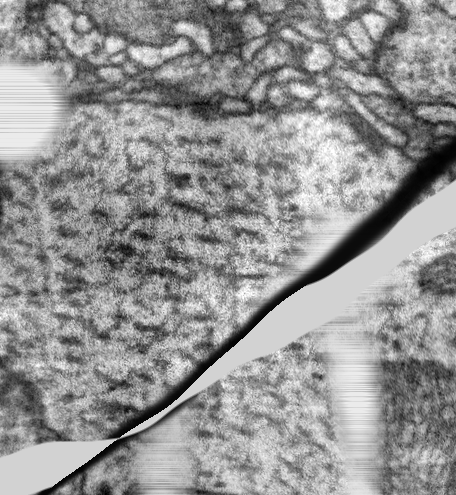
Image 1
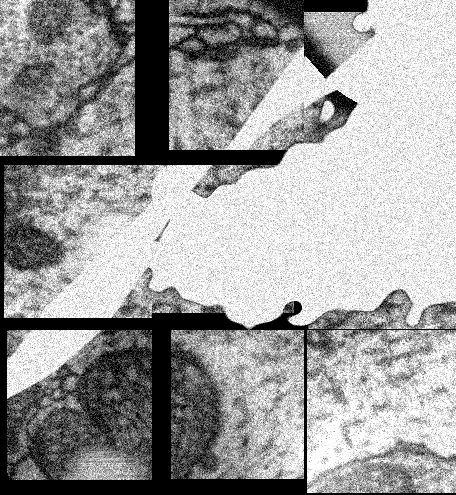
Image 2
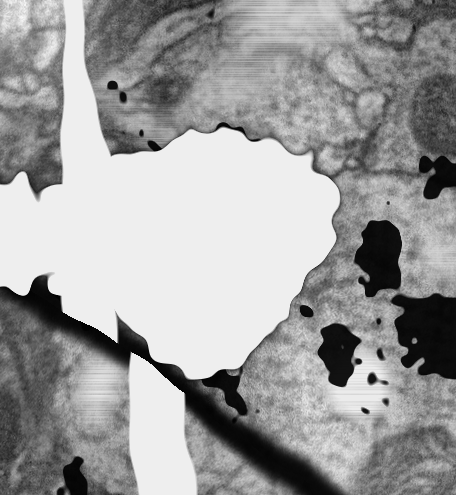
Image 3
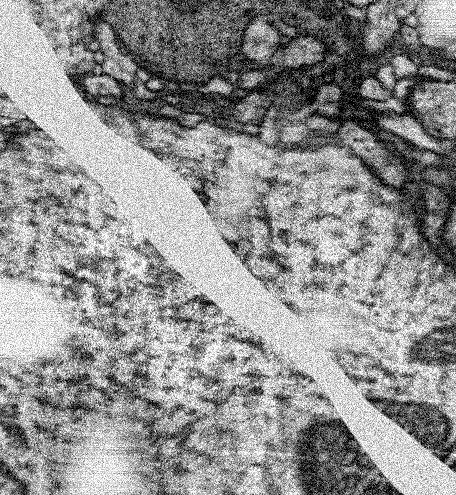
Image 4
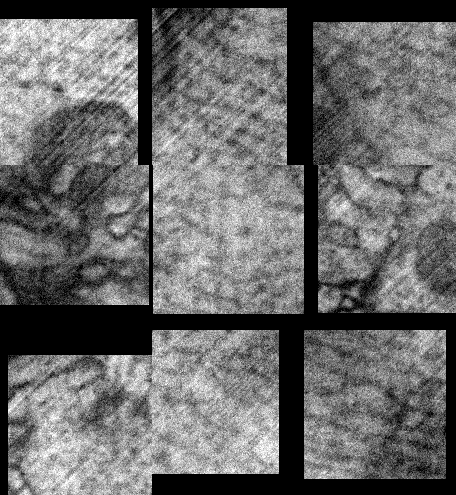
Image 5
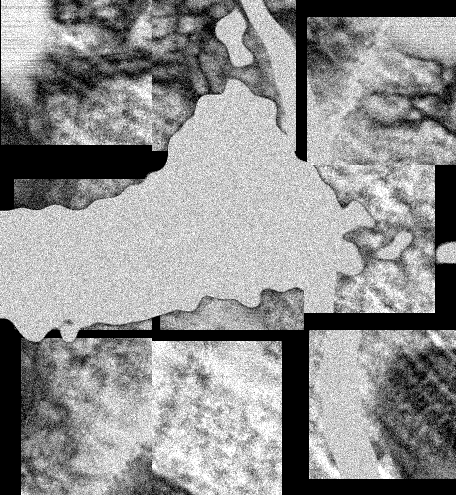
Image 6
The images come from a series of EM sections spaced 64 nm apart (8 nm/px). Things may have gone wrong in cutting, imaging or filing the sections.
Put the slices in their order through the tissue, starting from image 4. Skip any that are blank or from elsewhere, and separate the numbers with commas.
4, 1, 2, 6, 5, 3

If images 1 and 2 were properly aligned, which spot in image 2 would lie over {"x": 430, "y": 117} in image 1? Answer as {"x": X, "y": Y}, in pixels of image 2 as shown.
{"x": 53, "y": 75}

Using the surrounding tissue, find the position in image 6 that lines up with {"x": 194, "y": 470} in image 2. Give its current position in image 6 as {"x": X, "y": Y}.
{"x": 389, "y": 458}

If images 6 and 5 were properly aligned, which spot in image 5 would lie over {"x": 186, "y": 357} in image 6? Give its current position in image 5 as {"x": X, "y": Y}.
{"x": 174, "y": 385}

